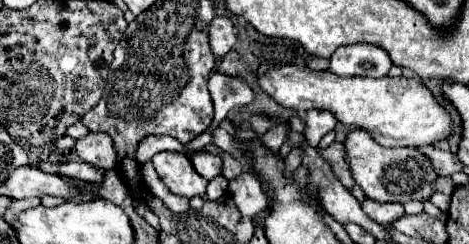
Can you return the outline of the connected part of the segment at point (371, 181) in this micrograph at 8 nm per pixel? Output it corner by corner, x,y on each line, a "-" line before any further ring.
363,129
351,131
345,141
345,161
349,165
349,171
353,175
353,181
363,189
367,199
379,201
379,203
407,203
411,199
423,201
433,195
433,181
437,179
431,161
421,155
417,149
409,147
381,147
373,141
369,133
363,133

